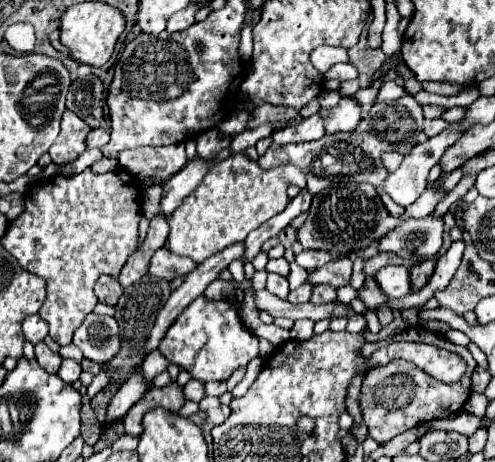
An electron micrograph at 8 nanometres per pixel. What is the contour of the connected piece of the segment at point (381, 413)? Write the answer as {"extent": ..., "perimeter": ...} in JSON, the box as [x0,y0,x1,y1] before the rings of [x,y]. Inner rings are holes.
{"extent":[361,327,477,445],"perimeter":[[[409,327],[407,341],[423,341],[423,343],[433,343],[433,345],[449,349],[449,351],[457,351],[467,361],[467,373],[457,383],[445,385],[405,359],[393,359],[391,363],[387,363],[383,367],[369,369],[365,373],[363,389],[361,389],[361,409],[363,409],[363,419],[369,429],[369,435],[381,445],[387,443],[389,439],[393,439],[395,435],[415,427],[417,423],[425,423],[425,421],[433,421],[433,419],[441,419],[451,413],[457,413],[471,393],[471,375],[473,375],[477,363],[471,357],[467,347],[455,345],[445,335],[437,335],[425,327],[423,329]]]}

